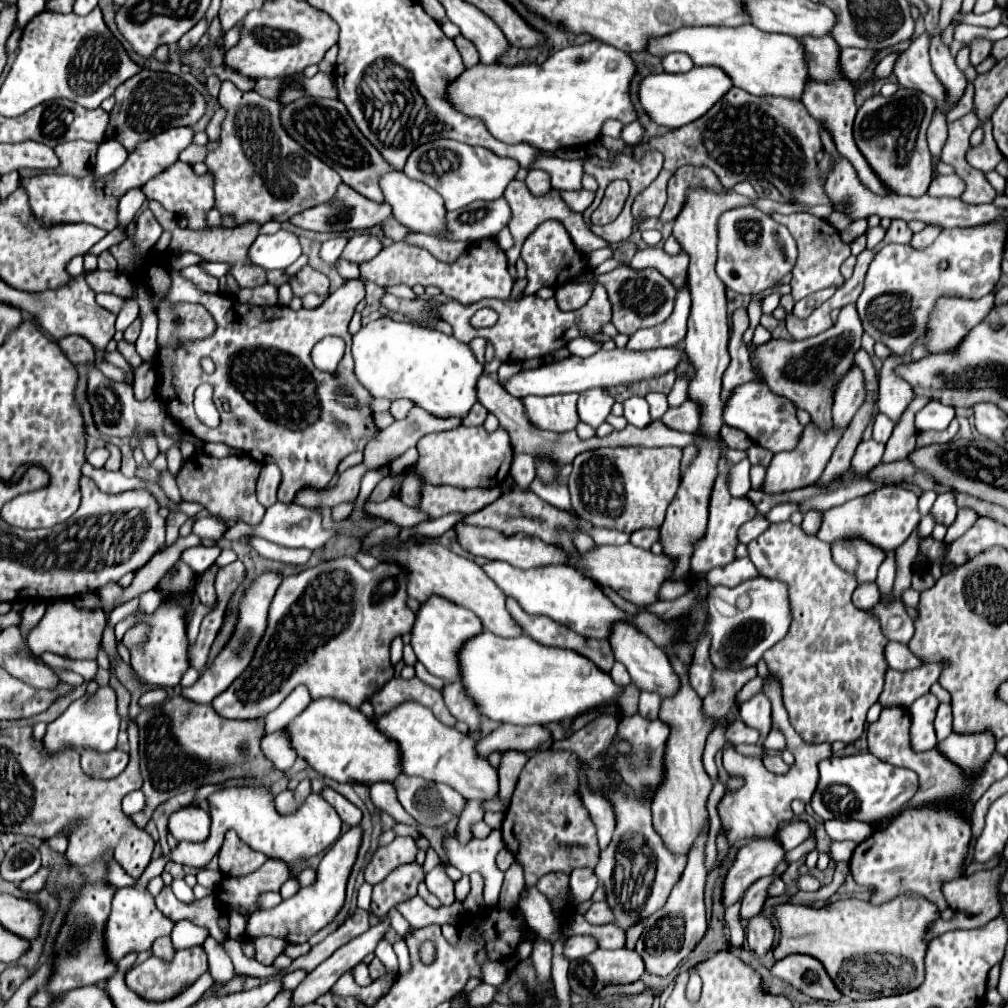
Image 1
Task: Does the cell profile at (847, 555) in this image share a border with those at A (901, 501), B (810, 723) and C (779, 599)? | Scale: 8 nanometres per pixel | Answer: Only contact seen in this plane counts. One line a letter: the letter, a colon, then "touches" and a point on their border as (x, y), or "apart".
A: touches (862, 540)
B: touches (841, 567)
C: apart

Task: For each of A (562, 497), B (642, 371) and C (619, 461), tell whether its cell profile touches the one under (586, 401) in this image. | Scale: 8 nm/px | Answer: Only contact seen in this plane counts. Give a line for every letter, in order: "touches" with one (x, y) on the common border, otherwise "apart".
A: apart
B: touches (592, 389)
C: apart

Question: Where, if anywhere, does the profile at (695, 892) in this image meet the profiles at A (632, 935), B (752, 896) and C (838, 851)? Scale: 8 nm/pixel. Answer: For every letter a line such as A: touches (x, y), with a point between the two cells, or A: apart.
A: touches (640, 935)
B: apart
C: apart

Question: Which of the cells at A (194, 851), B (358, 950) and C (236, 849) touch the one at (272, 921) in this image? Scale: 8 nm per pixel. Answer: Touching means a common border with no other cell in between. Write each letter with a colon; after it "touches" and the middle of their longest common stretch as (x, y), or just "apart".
A: touches (333, 844)
B: apart
C: apart

